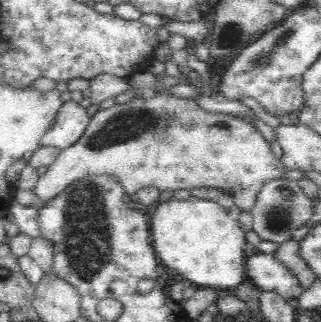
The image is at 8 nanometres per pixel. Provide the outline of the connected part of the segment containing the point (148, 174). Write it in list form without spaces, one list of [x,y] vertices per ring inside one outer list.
[[[150,94],[145,99],[135,98],[125,105],[98,110],[90,118],[81,140],[61,152],[55,163],[38,179],[34,193],[39,199],[49,202],[85,176],[113,176],[123,185],[127,196],[135,195],[145,187],[153,187],[160,193],[219,189],[231,195],[235,206],[241,211],[250,212],[263,185],[284,178],[286,172],[282,161],[275,157],[270,143],[251,121],[229,114],[205,112],[192,99]]]

